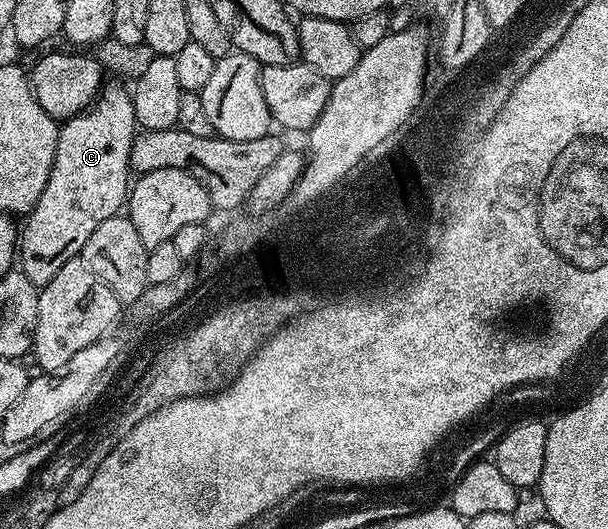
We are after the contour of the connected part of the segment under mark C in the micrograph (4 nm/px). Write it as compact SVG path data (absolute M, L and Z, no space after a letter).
M103 83L96 99L84 112L79 112L71 120L65 121L58 129L56 154L44 194L31 212L26 213L20 228L20 239L16 249L20 270L35 286L52 282L53 276L64 266L64 262L81 257L84 242L92 238L92 230L108 218L119 215L128 200L128 189L132 184L130 151L136 135L134 118L134 98L129 91L121 88L121 83Z

